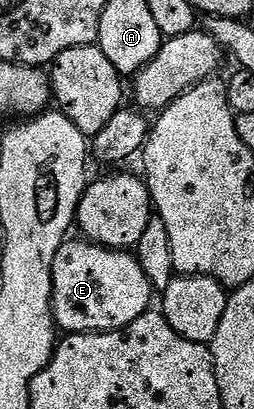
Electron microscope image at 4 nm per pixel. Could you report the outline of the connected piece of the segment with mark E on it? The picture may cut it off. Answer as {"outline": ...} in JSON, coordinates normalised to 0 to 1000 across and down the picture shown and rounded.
{"outline":[[[307,589],[248,592],[209,626],[201,751],[220,800],[264,817],[500,804],[539,773],[598,756],[587,675],[571,675],[528,619],[390,601],[378,592]]]}

